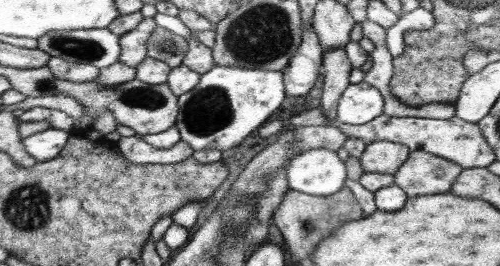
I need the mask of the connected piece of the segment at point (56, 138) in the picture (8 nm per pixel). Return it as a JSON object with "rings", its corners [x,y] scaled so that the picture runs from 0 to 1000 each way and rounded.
{"rings":[[[98,477],[82,500],[46,519],[44,541],[74,605],[98,605],[130,553],[140,504],[136,492]]]}

